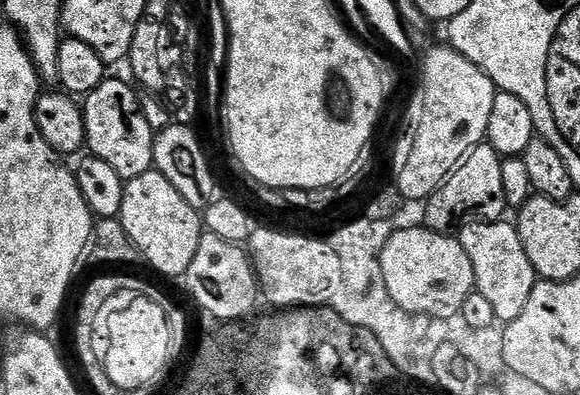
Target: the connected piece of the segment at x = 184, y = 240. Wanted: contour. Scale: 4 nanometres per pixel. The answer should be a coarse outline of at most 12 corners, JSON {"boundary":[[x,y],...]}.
{"boundary":[[162,173],[125,182],[119,220],[142,258],[184,278],[202,214]]}

